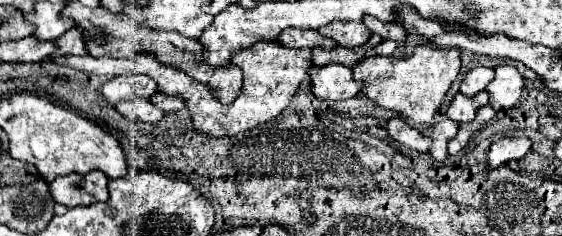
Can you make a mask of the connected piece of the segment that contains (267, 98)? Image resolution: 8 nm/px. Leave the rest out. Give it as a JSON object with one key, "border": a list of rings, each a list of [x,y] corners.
{"border":[[[257,41],[249,49],[243,49],[243,53],[235,53],[233,63],[241,67],[243,71],[243,85],[241,93],[231,105],[223,105],[211,87],[191,79],[187,73],[183,73],[177,67],[163,65],[155,61],[149,53],[139,53],[131,59],[113,59],[113,57],[101,57],[95,59],[91,55],[85,57],[55,57],[55,63],[59,65],[71,65],[73,69],[79,69],[83,73],[95,73],[95,75],[125,75],[125,73],[143,73],[157,81],[159,91],[165,95],[179,95],[187,101],[187,109],[193,117],[193,125],[197,131],[203,131],[213,137],[223,135],[237,135],[241,131],[247,131],[259,123],[275,119],[289,103],[293,93],[303,85],[309,83],[308,70],[311,63],[312,50],[309,48],[290,49],[271,43],[271,41]]]}

